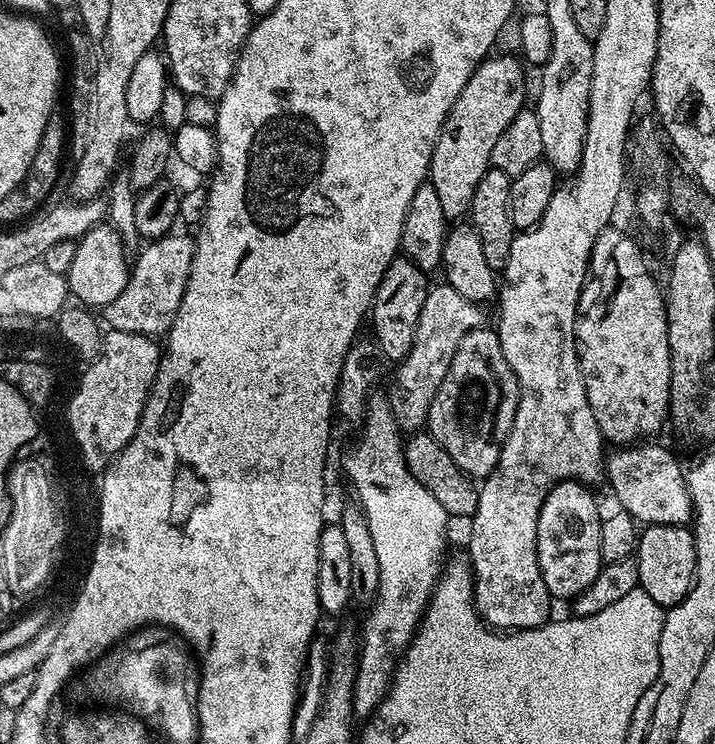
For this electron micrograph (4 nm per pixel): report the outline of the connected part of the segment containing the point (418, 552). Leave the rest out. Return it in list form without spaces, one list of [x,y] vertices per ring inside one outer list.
[[[387,402],[369,403],[360,426],[360,437],[344,468],[356,491],[355,503],[364,511],[370,526],[380,575],[380,597],[370,609],[372,617],[364,624],[364,637],[358,640],[356,686],[352,689],[353,713],[367,718],[388,693],[392,673],[428,609],[428,600],[446,563],[444,547],[448,544],[450,517],[442,502],[410,474],[404,457],[405,441],[396,427],[392,407]]]

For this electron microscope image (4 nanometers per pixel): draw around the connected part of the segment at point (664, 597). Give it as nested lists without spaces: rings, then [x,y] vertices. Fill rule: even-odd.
[[[650,524],[639,533],[636,541],[634,557],[638,566],[639,587],[644,589],[654,602],[658,602],[660,607],[667,610],[673,608],[690,590],[694,582],[696,573],[696,540],[692,536],[691,527],[682,524]]]

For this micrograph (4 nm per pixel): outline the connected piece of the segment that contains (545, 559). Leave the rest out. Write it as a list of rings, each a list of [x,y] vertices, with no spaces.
[[[563,480],[550,490],[544,500],[544,505],[538,518],[538,538],[536,539],[536,553],[538,566],[542,574],[542,582],[546,582],[549,596],[557,601],[572,602],[576,596],[582,594],[597,578],[602,567],[600,559],[600,522],[602,511],[592,497],[593,489],[589,485],[581,484],[579,480]]]

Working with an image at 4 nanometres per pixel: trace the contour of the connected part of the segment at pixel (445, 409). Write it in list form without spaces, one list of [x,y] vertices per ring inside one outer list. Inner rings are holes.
[[[488,326],[474,328],[454,350],[450,370],[446,370],[446,378],[428,411],[427,431],[468,476],[489,476],[496,469],[500,451],[512,429],[519,397],[518,378],[502,354],[499,331],[491,332]]]

